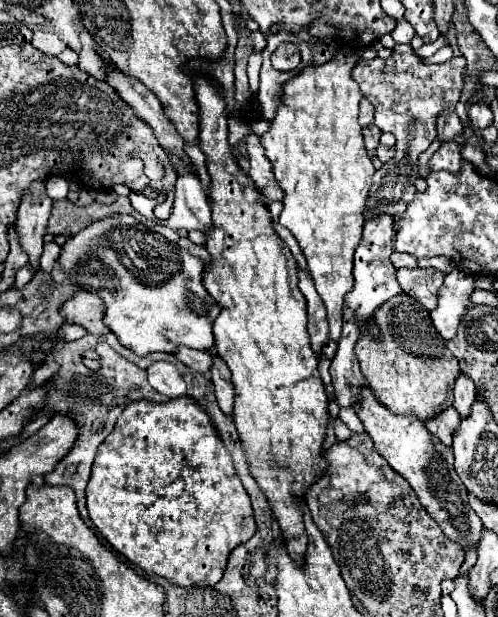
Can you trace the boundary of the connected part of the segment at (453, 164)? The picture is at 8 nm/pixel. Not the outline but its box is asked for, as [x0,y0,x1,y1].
[430,141,464,173]

